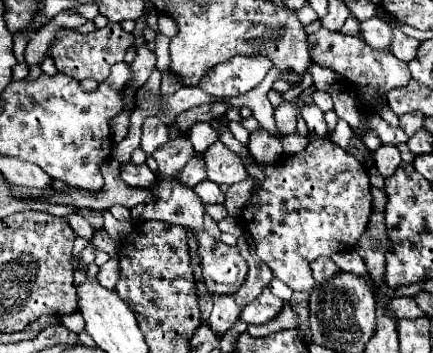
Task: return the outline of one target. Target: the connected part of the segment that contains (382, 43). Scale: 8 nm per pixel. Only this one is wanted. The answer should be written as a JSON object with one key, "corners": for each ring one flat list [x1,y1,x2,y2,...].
{"corners":[[370,17,366,21,360,21,360,37,374,49,388,49,392,41,392,29,386,21]]}

